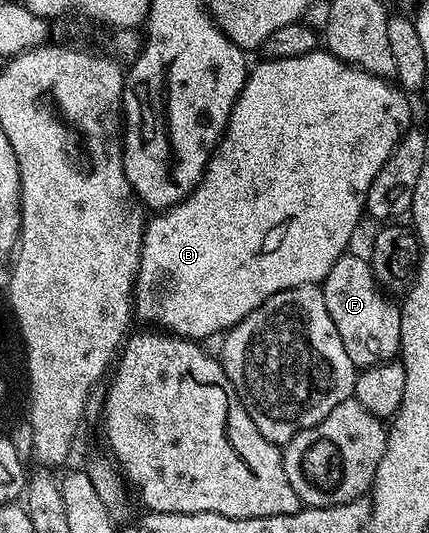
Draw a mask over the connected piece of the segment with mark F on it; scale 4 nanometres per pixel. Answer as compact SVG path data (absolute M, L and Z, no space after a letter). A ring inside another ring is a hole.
M345 252L330 268L324 278L322 289L326 300L326 312L342 336L346 356L358 368L376 366L379 362L391 362L400 353L400 306L392 303L377 282L372 263L360 254Z

